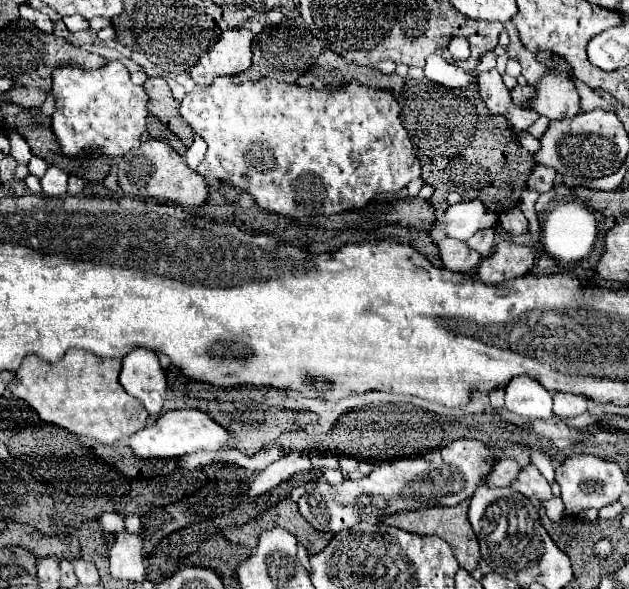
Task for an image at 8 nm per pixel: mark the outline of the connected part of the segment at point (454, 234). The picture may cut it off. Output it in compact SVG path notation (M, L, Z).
M472 199L450 205L442 215L436 217L434 229L440 229L446 237L466 241L478 229L496 227L496 223L498 223L498 215L486 211L480 199Z

